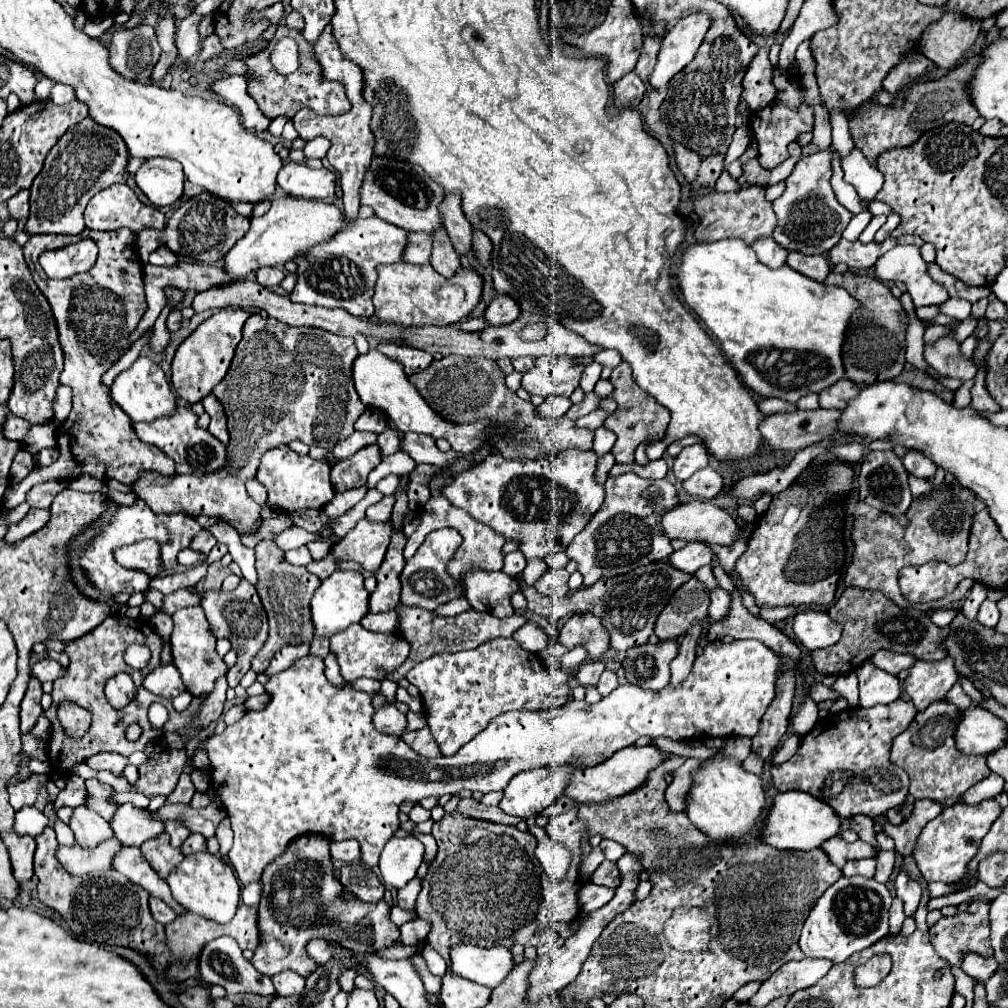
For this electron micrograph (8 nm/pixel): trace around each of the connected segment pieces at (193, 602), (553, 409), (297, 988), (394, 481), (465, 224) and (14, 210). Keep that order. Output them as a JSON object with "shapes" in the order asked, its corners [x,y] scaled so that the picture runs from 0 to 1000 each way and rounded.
{"shapes":[[[[180,584],[172,587],[170,591],[164,593],[164,609],[172,609],[172,605],[177,605],[182,602],[187,601],[196,601],[198,600],[199,591],[188,588],[186,584]]],[[[545,393],[541,399],[533,405],[535,415],[553,415],[559,413],[566,403],[566,397],[563,393]]],[[[281,964],[281,966],[273,966],[271,970],[271,978],[275,982],[277,988],[291,988],[291,986],[301,986],[301,978],[303,978],[303,970],[293,966],[293,964]]],[[[387,470],[380,475],[378,475],[373,484],[378,487],[381,491],[390,490],[396,480],[396,473],[390,470]]],[[[443,192],[438,204],[438,212],[439,212],[439,224],[449,240],[449,246],[455,252],[463,254],[469,248],[469,224],[459,212],[457,196],[453,192]]],[[[25,187],[19,192],[15,192],[15,196],[11,196],[7,200],[7,204],[9,204],[11,216],[17,216],[17,218],[25,220],[27,214],[29,214],[29,188]]]]}

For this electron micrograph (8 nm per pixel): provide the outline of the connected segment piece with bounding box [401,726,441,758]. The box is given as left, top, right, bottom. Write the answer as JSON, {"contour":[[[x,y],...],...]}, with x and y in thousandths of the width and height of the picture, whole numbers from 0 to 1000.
{"contour":[[[424,720],[418,722],[418,724],[414,724],[414,726],[402,726],[398,732],[400,732],[412,746],[416,746],[416,748],[420,748],[420,750],[424,750],[424,752],[438,748],[438,744],[436,744],[434,736],[430,734],[430,730],[428,730],[428,726],[426,726]]]}

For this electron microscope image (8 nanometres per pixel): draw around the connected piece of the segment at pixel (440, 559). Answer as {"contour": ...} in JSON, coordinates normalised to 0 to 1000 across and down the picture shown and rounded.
{"contour":[[[447,524],[432,526],[424,532],[424,536],[416,542],[412,552],[406,554],[404,562],[400,563],[400,571],[398,571],[398,579],[400,579],[398,597],[400,599],[422,603],[422,605],[432,605],[436,599],[457,593],[461,589],[461,583],[443,567],[443,560],[449,556],[453,542],[457,538],[459,538],[457,530],[453,526],[447,526]]]}

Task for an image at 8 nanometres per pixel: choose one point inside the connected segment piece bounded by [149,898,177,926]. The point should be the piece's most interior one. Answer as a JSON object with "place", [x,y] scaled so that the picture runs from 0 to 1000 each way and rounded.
{"place":[162,908]}

